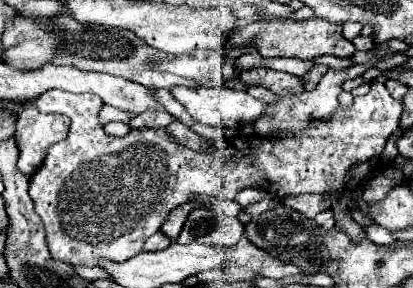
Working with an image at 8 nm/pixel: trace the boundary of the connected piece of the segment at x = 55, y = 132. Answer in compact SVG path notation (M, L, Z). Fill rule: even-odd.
M33 104L25 106L17 118L17 170L25 176L31 176L39 168L45 148L65 138L69 130L69 118L61 114L41 114Z

